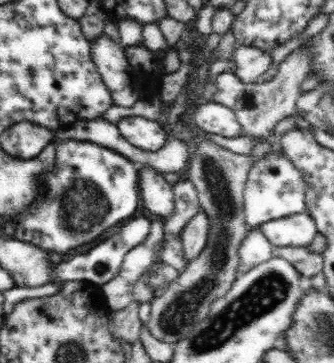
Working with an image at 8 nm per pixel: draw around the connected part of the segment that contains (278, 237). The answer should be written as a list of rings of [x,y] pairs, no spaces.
[[[307,211],[265,222],[257,226],[256,230],[264,233],[276,247],[307,247],[318,234],[314,219]]]

